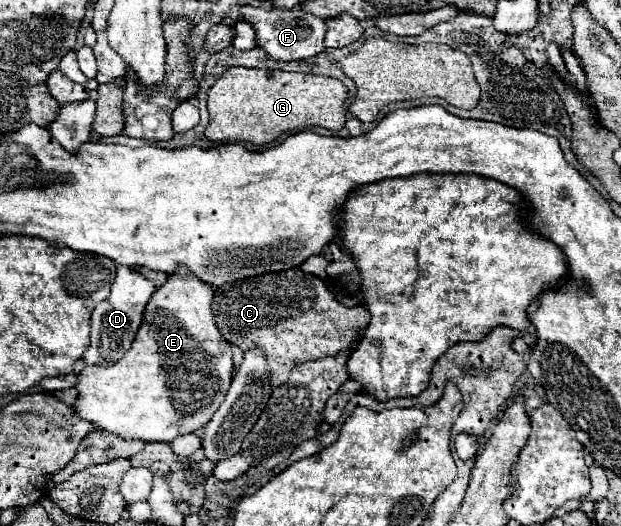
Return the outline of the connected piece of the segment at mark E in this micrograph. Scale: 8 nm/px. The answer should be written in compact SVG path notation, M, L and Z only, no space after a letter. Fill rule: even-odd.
M179 266L179 270L175 274L169 274L169 278L165 280L165 284L161 288L155 290L155 294L151 296L149 304L145 306L145 318L141 322L141 328L133 340L133 346L123 354L121 360L113 362L113 364L107 364L107 366L85 366L79 374L77 374L77 400L73 404L73 410L87 422L93 424L93 428L97 430L103 430L103 432L109 432L109 434L115 434L115 436L121 436L125 440L133 440L133 438L139 438L139 440L145 440L145 442L173 442L177 436L181 434L189 434L189 432L195 432L199 428L203 428L211 416L217 412L217 408L221 406L229 386L231 386L231 376L233 376L233 362L231 362L231 346L223 340L223 336L219 334L217 326L215 326L215 320L213 320L213 312L211 312L211 298L213 298L213 288L207 284L207 282L199 282L197 276L193 276L193 272L189 272L187 268Z

